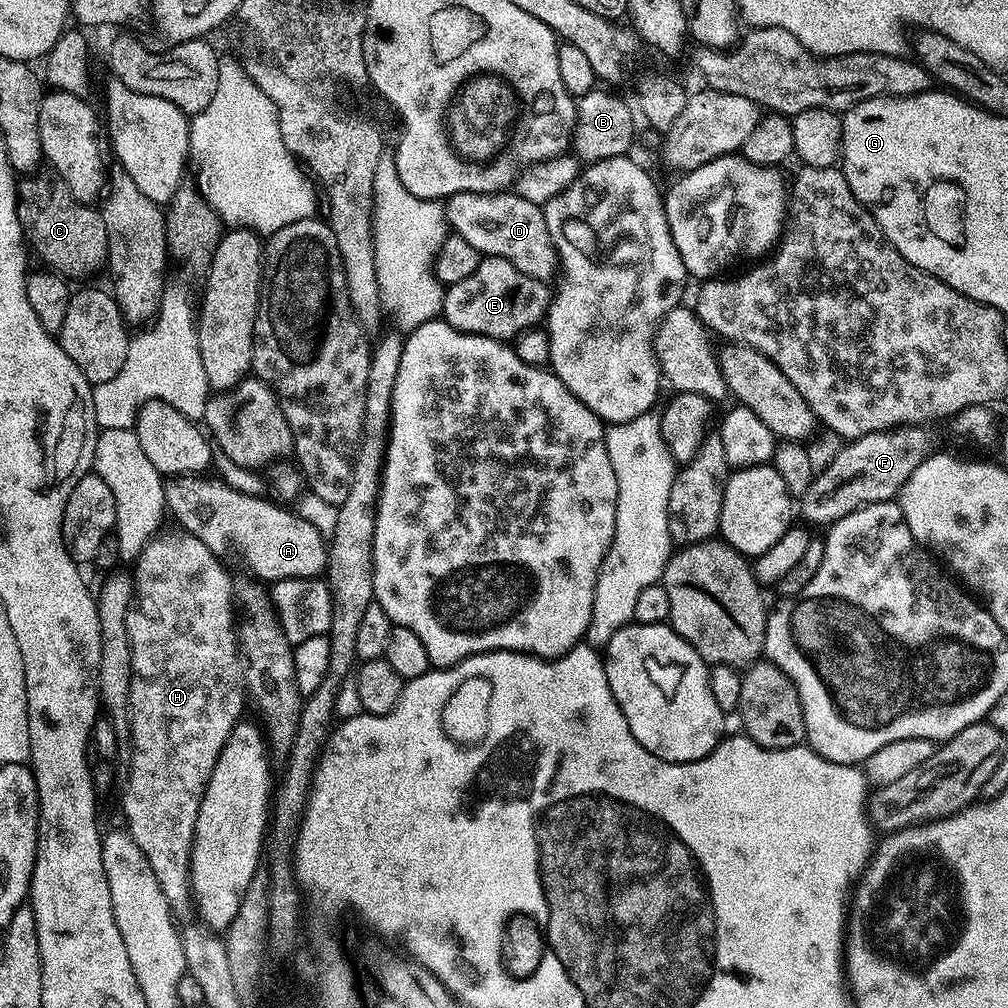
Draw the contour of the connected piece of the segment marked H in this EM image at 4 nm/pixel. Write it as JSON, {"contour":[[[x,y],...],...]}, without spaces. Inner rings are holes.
{"contour":[[[187,534],[180,536],[157,535],[142,550],[142,554],[134,561],[134,603],[126,618],[126,630],[130,638],[132,651],[132,681],[130,682],[130,698],[132,699],[132,765],[128,768],[128,785],[124,788],[124,820],[126,831],[138,842],[138,850],[146,854],[162,892],[166,894],[169,908],[177,916],[184,916],[190,904],[190,881],[192,878],[192,839],[194,826],[198,822],[198,806],[202,806],[202,798],[206,786],[210,782],[210,774],[222,754],[222,746],[226,738],[230,738],[232,727],[241,723],[240,711],[246,708],[246,689],[244,686],[244,670],[238,651],[238,628],[234,623],[234,580],[228,577],[226,569],[220,565],[221,557],[211,552],[198,538]]]}

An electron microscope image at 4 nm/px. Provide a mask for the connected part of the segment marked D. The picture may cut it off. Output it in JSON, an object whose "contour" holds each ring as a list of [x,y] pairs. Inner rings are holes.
{"contour":[[[515,191],[503,192],[456,192],[447,197],[444,209],[448,217],[448,227],[453,233],[466,242],[470,242],[481,257],[497,256],[506,258],[522,274],[535,280],[552,282],[562,268],[562,260],[558,249],[550,238],[550,230],[546,226],[544,209],[534,202],[526,202],[526,198],[517,196]]]}

